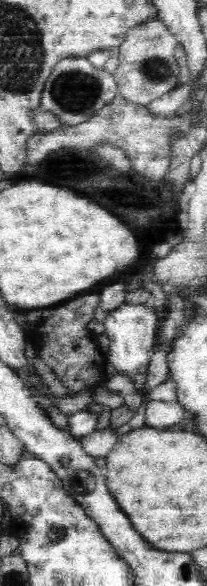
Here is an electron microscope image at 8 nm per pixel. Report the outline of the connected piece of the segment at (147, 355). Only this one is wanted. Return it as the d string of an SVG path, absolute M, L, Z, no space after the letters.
M124 301L118 306L102 310L105 332L110 339L110 351L106 358L118 373L128 374L134 380L134 386L142 392L146 368L153 354L156 340L157 310L151 302L129 303Z

